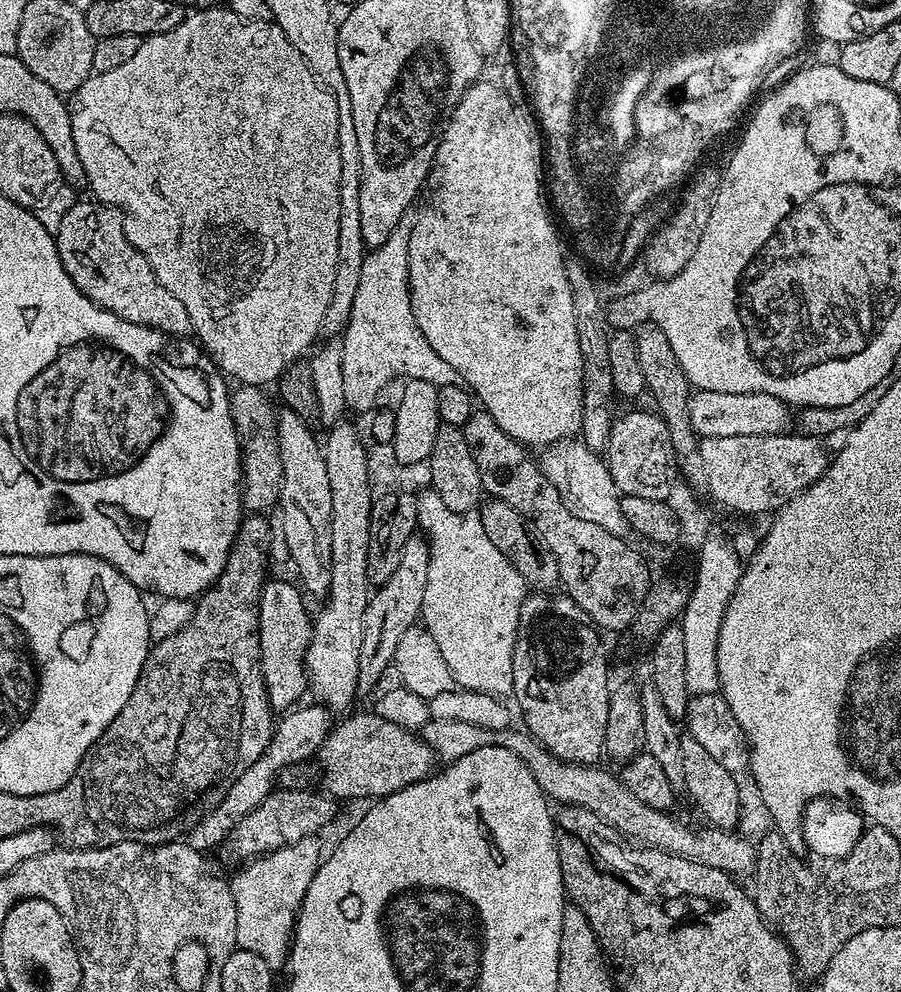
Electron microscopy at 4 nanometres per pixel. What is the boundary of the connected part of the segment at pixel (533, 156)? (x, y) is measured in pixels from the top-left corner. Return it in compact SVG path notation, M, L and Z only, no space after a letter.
M477 82L459 93L455 101L456 109L453 110L444 132L442 128L442 135L436 144L436 157L432 160L432 168L424 180L418 203L412 212L414 226L410 230L408 243L408 293L414 322L419 330L422 330L430 346L434 346L434 354L438 354L442 362L458 370L461 381L470 389L479 407L492 415L496 425L511 440L516 440L529 449L543 450L560 440L571 440L579 433L584 413L584 359L582 348L578 346L578 326L574 326L574 298L570 290L568 269L559 257L562 242L556 237L557 225L554 220L552 225L552 220L548 217L548 208L544 205L545 197L542 195L541 141L535 131L532 133L528 129L527 122L512 105L511 98L502 89L484 83Z

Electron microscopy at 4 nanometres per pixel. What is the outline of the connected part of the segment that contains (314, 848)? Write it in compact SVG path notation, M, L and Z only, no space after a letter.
M307 836L279 852L270 852L245 863L230 883L236 903L236 947L241 952L258 954L274 970L290 960L292 937L300 904L322 859L319 839Z

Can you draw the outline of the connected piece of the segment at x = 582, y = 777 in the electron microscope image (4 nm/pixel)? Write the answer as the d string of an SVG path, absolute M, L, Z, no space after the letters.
M430 719L422 729L422 739L432 747L433 753L440 756L444 762L451 762L470 754L470 750L478 750L482 746L491 744L503 744L506 750L518 754L522 762L528 764L528 769L534 774L538 786L544 791L549 801L560 806L585 808L598 818L602 818L607 824L612 824L629 840L640 846L660 848L663 852L669 852L675 856L681 856L687 860L697 860L706 866L714 866L718 870L729 874L736 872L753 871L756 863L756 850L753 841L739 836L739 831L725 830L711 826L703 826L695 832L684 824L679 824L668 812L659 812L639 798L634 798L630 790L624 784L619 775L616 776L596 764L571 764L546 750L527 731L505 730L495 732L486 730L482 726L470 726L470 722L446 722L445 720Z

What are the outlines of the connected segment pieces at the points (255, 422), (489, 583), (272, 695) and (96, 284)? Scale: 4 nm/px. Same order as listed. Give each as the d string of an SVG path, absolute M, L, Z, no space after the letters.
M240 384L231 389L228 401L230 414L240 440L240 470L242 473L242 508L248 514L264 514L267 508L275 509L282 486L282 462L278 458L276 441L277 413L272 404L254 384Z
M432 528L428 536L428 577L420 611L423 627L433 635L453 681L463 691L507 697L512 690L512 658L525 582L493 544L485 543L480 560L472 564L472 581L468 584L463 566L456 564L451 530Z
M269 579L260 592L260 669L268 702L276 710L291 709L309 687L304 655L308 652L314 620L310 612L308 616L301 589L293 584L288 580Z
M95 198L87 199L81 204L74 202L68 204L66 214L54 233L58 258L62 258L62 266L66 274L70 274L74 286L78 286L78 290L82 290L82 294L86 294L90 302L94 302L99 308L110 310L110 314L118 318L126 318L126 322L138 322L142 326L150 326L165 336L187 337L192 332L192 323L190 314L186 314L186 306L182 306L182 302L178 302L178 298L174 298L174 294L170 294L170 290L166 290L166 286L158 282L150 262L146 262L142 253L126 238L120 211L109 204L100 203Z

